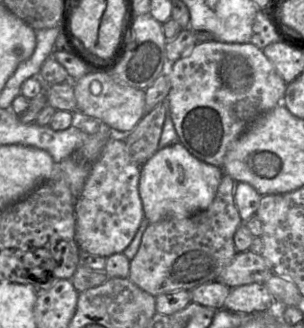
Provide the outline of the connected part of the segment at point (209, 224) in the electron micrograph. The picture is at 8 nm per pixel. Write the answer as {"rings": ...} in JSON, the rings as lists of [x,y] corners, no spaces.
{"rings":[[[224,174],[211,205],[194,215],[184,218],[165,218],[150,223],[145,230],[138,252],[130,261],[128,278],[145,292],[154,297],[176,290],[192,290],[210,281],[217,280],[223,269],[237,254],[234,235],[239,226],[245,223],[235,203],[236,181]]]}

